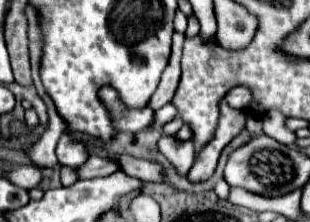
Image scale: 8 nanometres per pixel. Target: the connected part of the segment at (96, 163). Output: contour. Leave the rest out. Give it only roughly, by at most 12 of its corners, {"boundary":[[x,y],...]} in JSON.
{"boundary":[[90,156],[76,168],[78,180],[108,176],[114,160]]}

